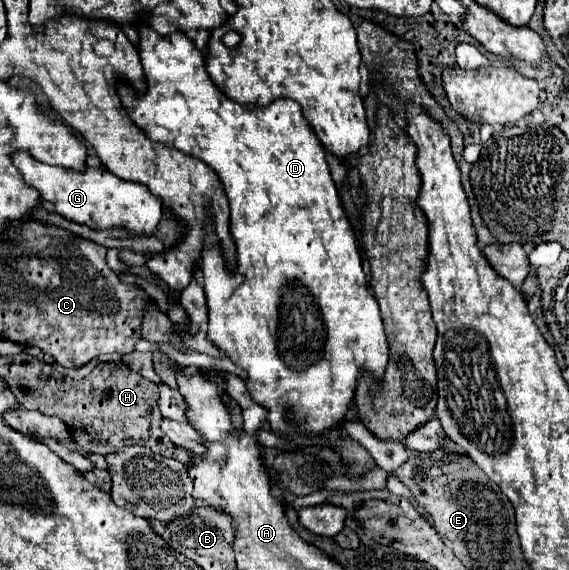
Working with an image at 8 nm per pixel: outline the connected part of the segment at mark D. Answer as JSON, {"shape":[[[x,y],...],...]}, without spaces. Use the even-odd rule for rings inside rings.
{"shape":[[[138,22],[138,54],[140,54],[140,62],[144,68],[144,82],[146,88],[138,90],[134,88],[124,76],[116,78],[116,92],[126,108],[126,112],[130,114],[130,118],[134,120],[134,124],[144,130],[146,138],[164,146],[172,146],[188,156],[200,158],[204,164],[208,164],[210,168],[214,168],[214,172],[220,176],[222,184],[224,184],[224,192],[228,196],[230,202],[230,232],[234,236],[234,244],[236,244],[236,256],[238,256],[238,268],[234,272],[228,272],[224,268],[224,260],[222,260],[222,248],[218,242],[218,237],[214,232],[214,226],[210,220],[206,224],[206,248],[204,248],[204,256],[202,256],[202,278],[204,278],[204,294],[208,300],[208,338],[222,348],[230,360],[238,366],[242,366],[248,372],[248,390],[252,394],[252,398],[262,404],[268,410],[268,422],[272,426],[274,432],[308,432],[308,434],[320,434],[332,426],[340,426],[340,422],[346,418],[346,412],[350,408],[350,402],[354,398],[354,390],[356,390],[356,380],[360,376],[360,370],[368,370],[372,372],[376,378],[382,376],[386,362],[388,362],[388,342],[386,342],[386,334],[382,328],[382,318],[380,318],[380,310],[378,304],[368,288],[366,282],[366,274],[362,270],[362,260],[360,260],[360,252],[358,252],[358,244],[354,238],[354,230],[344,214],[344,208],[340,204],[334,180],[330,176],[328,164],[324,160],[324,148],[318,140],[318,136],[312,132],[308,120],[302,114],[300,104],[296,104],[290,98],[278,98],[274,102],[270,102],[268,106],[258,106],[258,104],[238,104],[232,98],[228,98],[208,76],[206,68],[204,68],[204,60],[202,60],[202,52],[194,46],[194,42],[184,34],[184,32],[172,32],[168,36],[160,36],[158,32],[154,32],[148,24]],[[292,412],[296,426],[288,426],[284,422],[284,414]]]}

